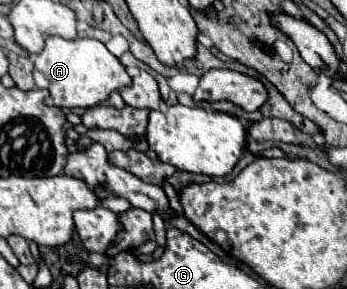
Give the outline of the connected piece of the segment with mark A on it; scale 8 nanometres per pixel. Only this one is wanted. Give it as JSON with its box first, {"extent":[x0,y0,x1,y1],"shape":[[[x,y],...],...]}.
{"extent":[33,35,131,109],"shape":[[[51,35],[51,37],[45,39],[45,49],[35,59],[33,79],[35,79],[35,85],[39,89],[47,89],[51,93],[49,97],[51,97],[53,105],[61,107],[61,109],[65,109],[65,107],[67,109],[75,109],[75,107],[87,109],[91,105],[99,105],[113,91],[131,85],[131,77],[125,73],[125,67],[121,65],[121,61],[115,55],[111,55],[101,41],[97,41],[97,39],[73,39],[73,41],[67,41],[67,39],[57,37],[57,35]]]}

